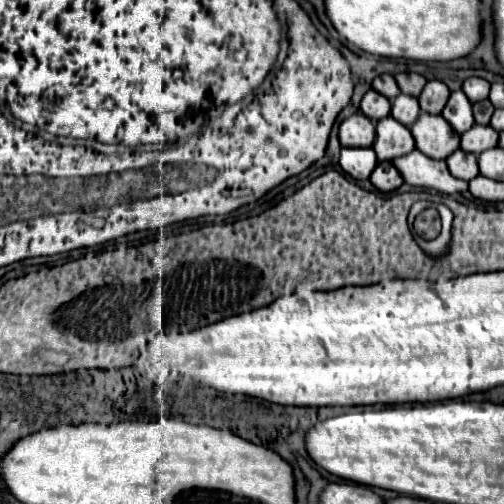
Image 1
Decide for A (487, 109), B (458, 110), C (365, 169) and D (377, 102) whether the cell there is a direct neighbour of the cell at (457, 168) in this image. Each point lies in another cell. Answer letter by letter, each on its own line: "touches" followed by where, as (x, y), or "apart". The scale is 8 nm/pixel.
A: apart
B: apart
C: apart
D: apart

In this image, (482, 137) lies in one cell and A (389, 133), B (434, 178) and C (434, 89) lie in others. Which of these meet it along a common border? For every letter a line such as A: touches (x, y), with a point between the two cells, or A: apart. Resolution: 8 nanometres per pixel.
A: apart
B: apart
C: apart

